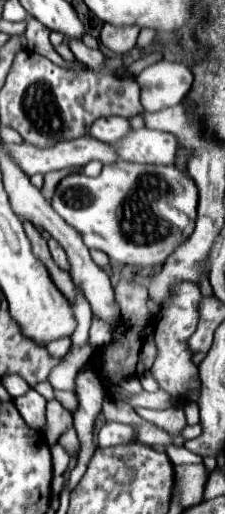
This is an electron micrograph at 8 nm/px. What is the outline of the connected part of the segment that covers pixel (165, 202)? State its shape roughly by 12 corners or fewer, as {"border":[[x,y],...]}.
{"border":[[124,117],[88,135],[124,161],[66,175],[52,209],[116,265],[194,231],[178,139]]}

